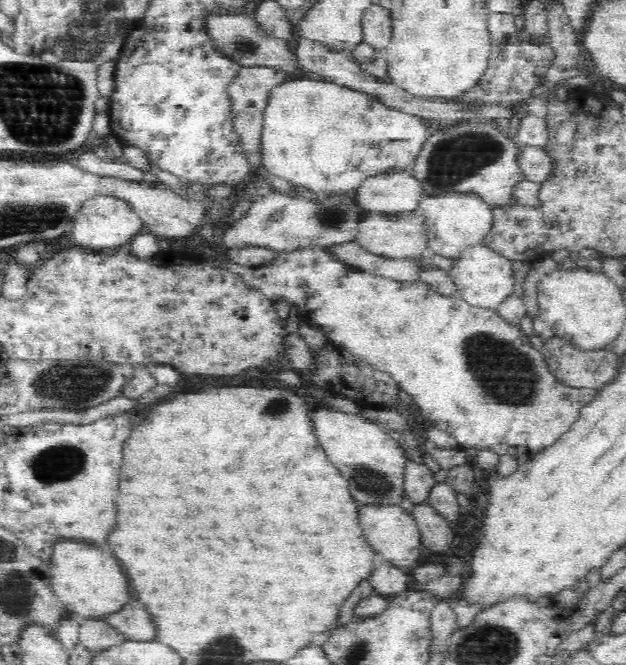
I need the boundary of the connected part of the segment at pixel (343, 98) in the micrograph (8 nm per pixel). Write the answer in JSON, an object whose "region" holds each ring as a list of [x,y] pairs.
{"region":[[[292,78],[270,91],[263,116],[260,155],[264,175],[284,178],[309,194],[337,195],[356,190],[366,179],[394,169],[413,166],[422,143],[429,137],[422,119],[386,109],[374,97],[324,81],[322,78]]]}

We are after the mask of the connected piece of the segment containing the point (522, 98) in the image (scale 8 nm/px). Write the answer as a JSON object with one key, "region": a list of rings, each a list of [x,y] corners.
{"region":[[[523,31],[510,34],[508,41],[502,45],[493,45],[489,50],[489,60],[486,70],[478,84],[461,96],[469,104],[498,104],[499,106],[523,106],[530,97],[537,84],[538,75],[546,75],[552,66],[552,49],[546,46],[536,46],[527,40]]]}

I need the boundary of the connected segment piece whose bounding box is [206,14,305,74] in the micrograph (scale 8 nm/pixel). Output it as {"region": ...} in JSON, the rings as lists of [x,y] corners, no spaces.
{"region":[[[252,15],[208,16],[206,18],[206,31],[212,35],[212,39],[220,51],[230,55],[234,61],[238,61],[243,67],[272,67],[289,74],[296,74],[296,72],[304,74],[305,72],[299,68],[294,52],[288,49],[288,42],[268,36]]]}

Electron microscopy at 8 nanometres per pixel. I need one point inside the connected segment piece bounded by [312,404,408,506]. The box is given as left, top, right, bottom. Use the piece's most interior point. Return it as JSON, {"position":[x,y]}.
{"position":[352,442]}

